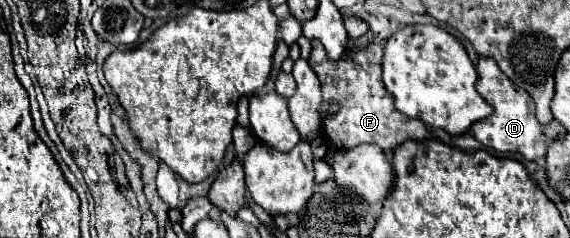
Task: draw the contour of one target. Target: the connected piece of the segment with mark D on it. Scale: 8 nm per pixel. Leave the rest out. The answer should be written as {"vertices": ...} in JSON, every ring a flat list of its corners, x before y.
{"vertices":[[481,57,477,63,477,73,479,73,479,83,483,83,481,93,485,95,489,105,493,105,495,111,489,117,473,123,471,133,475,135,475,139,479,143,483,143,485,147,491,147,499,153,521,153,527,161,543,159,547,153,547,145,541,139,543,133,541,133,541,125,537,123,537,117,535,117,533,99,529,99,529,95,525,95,525,91,521,91,521,87,511,83,493,59]]}

